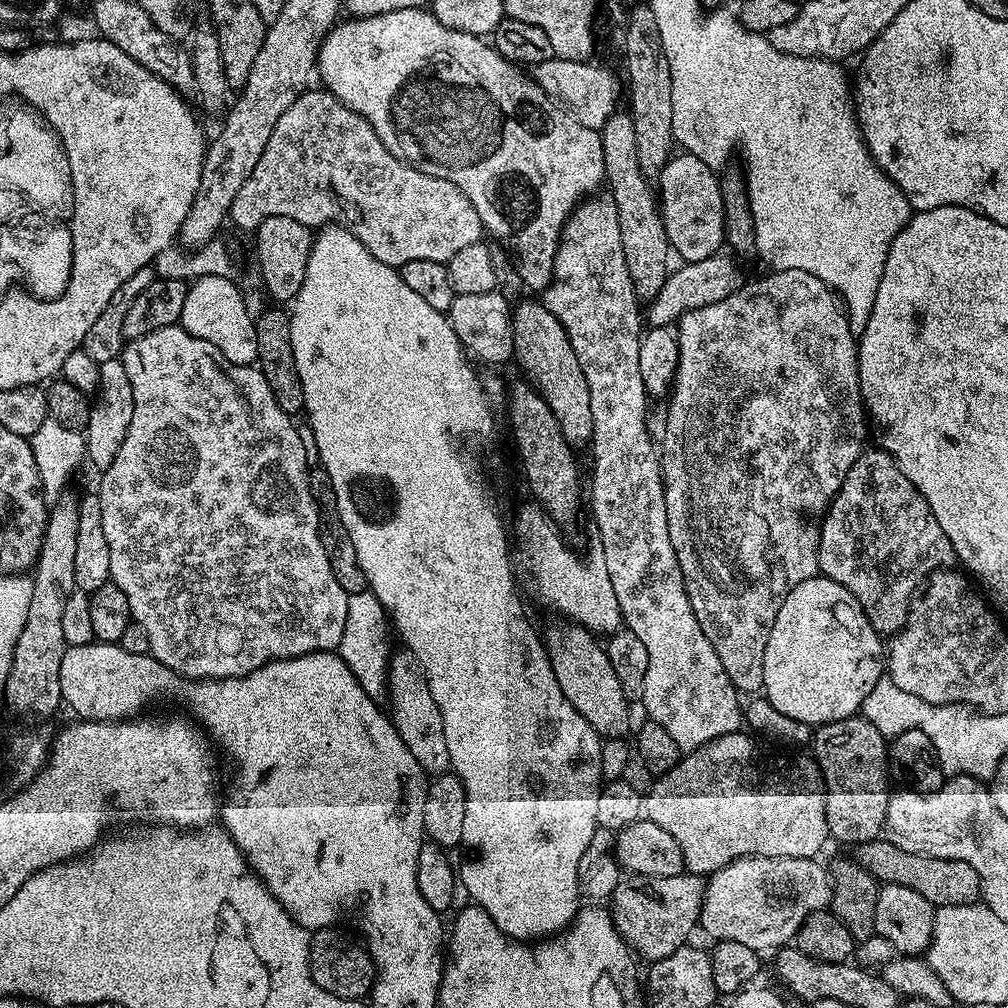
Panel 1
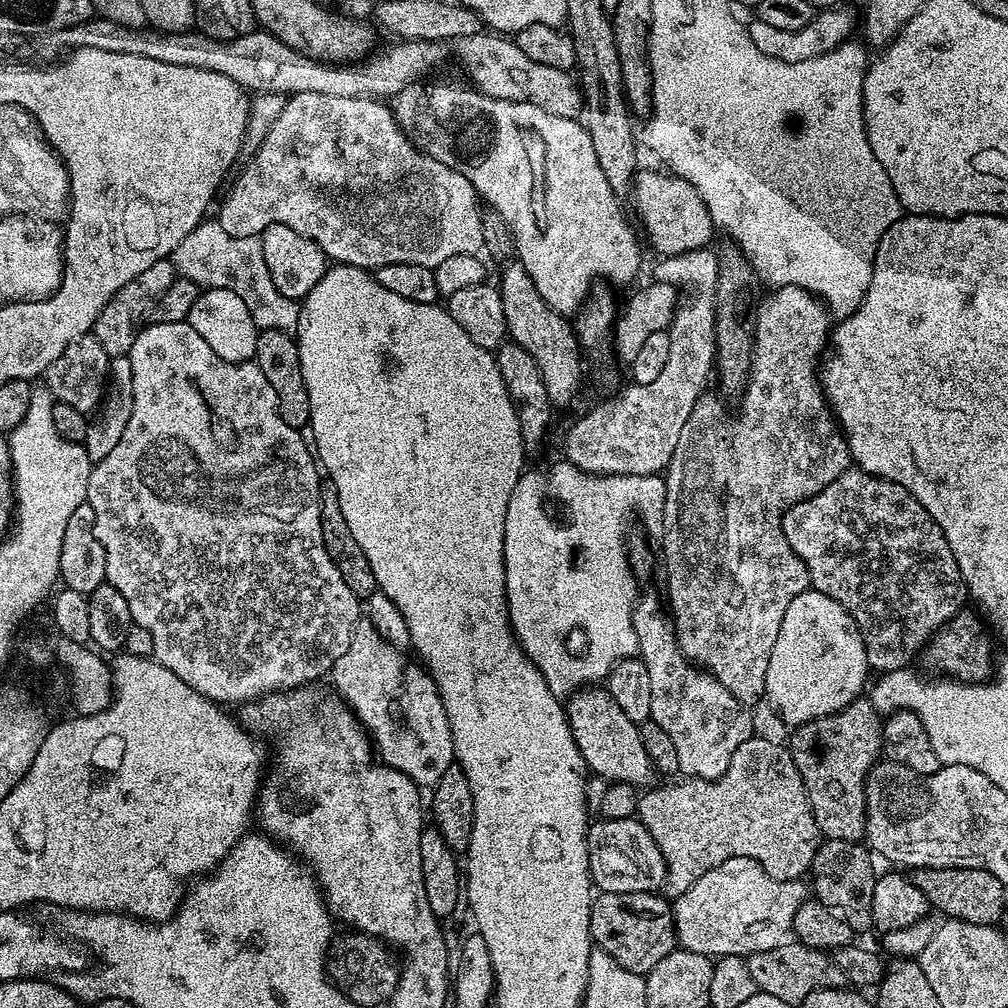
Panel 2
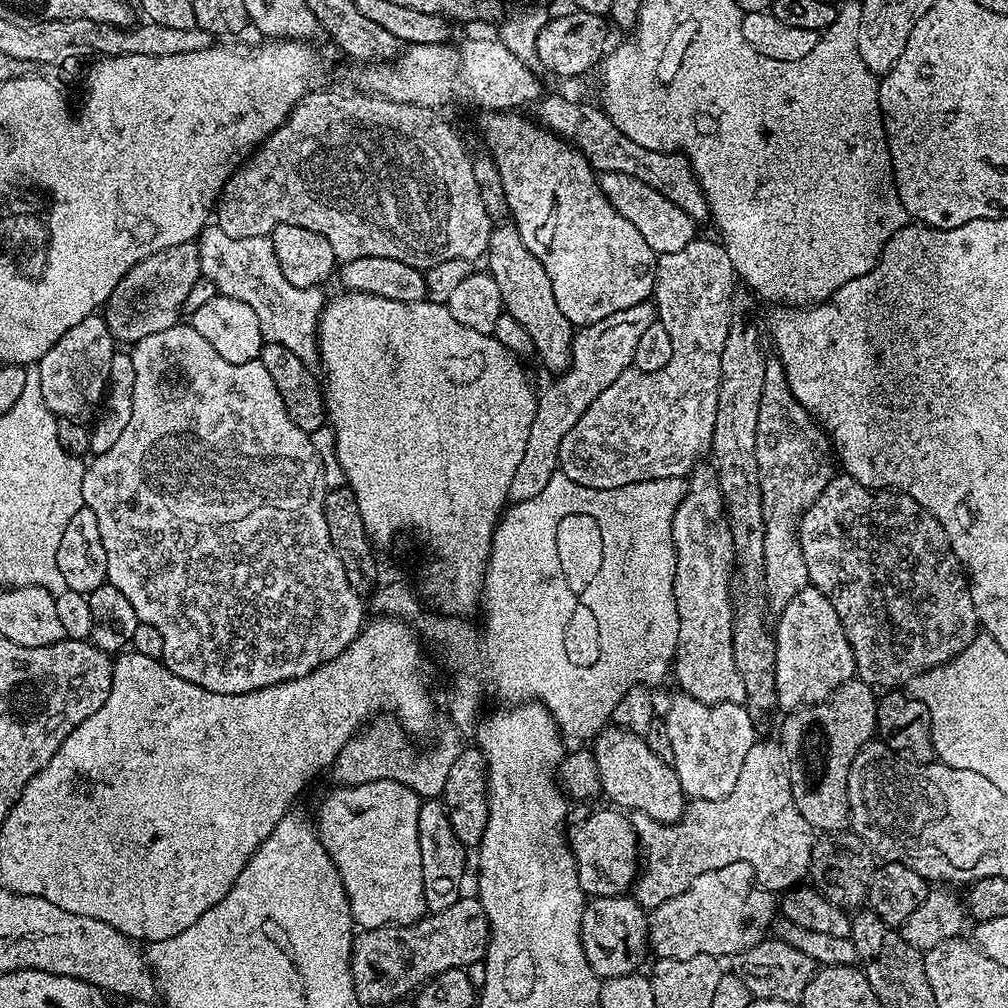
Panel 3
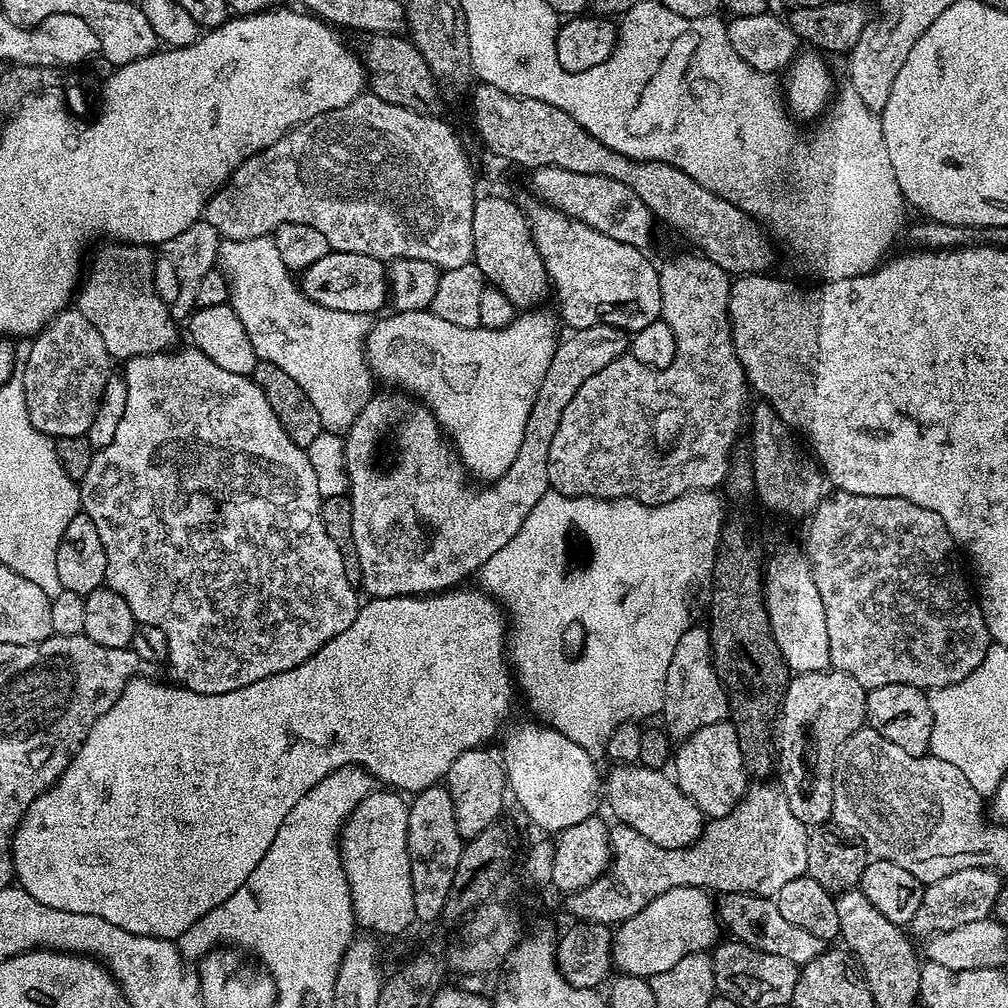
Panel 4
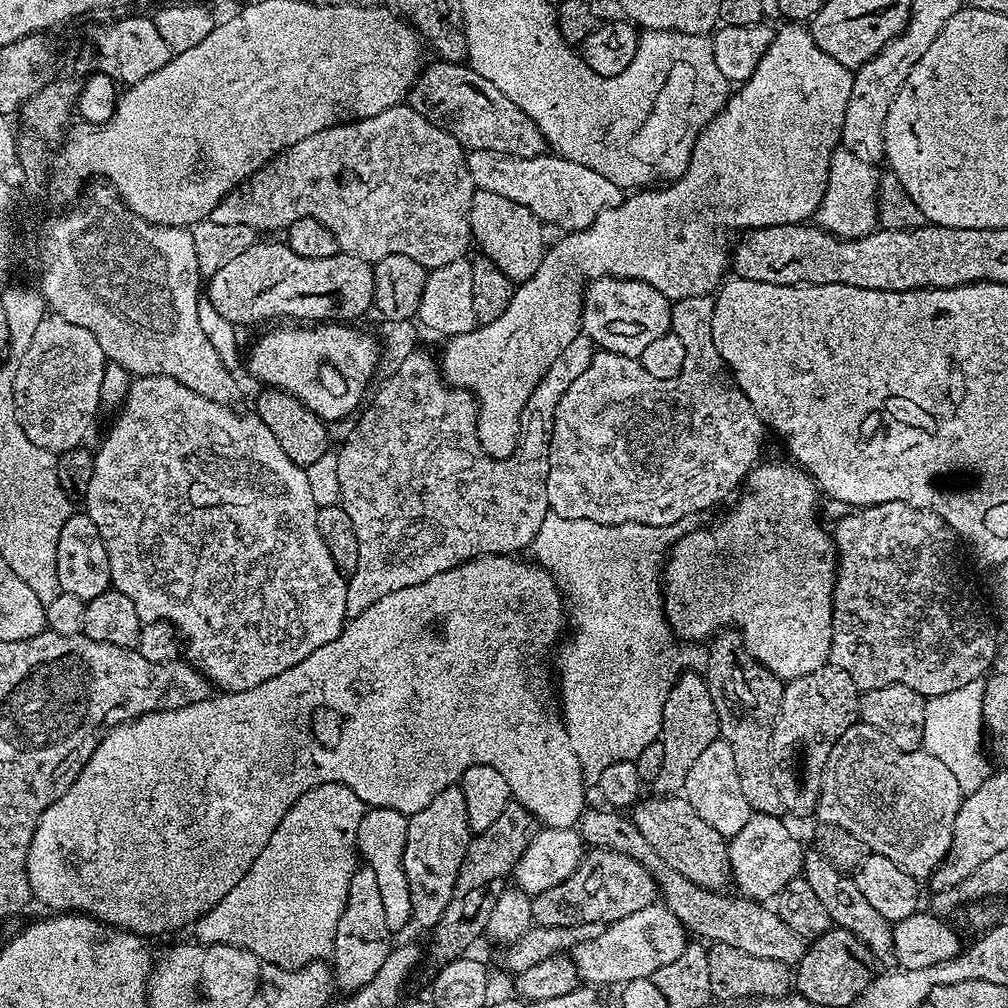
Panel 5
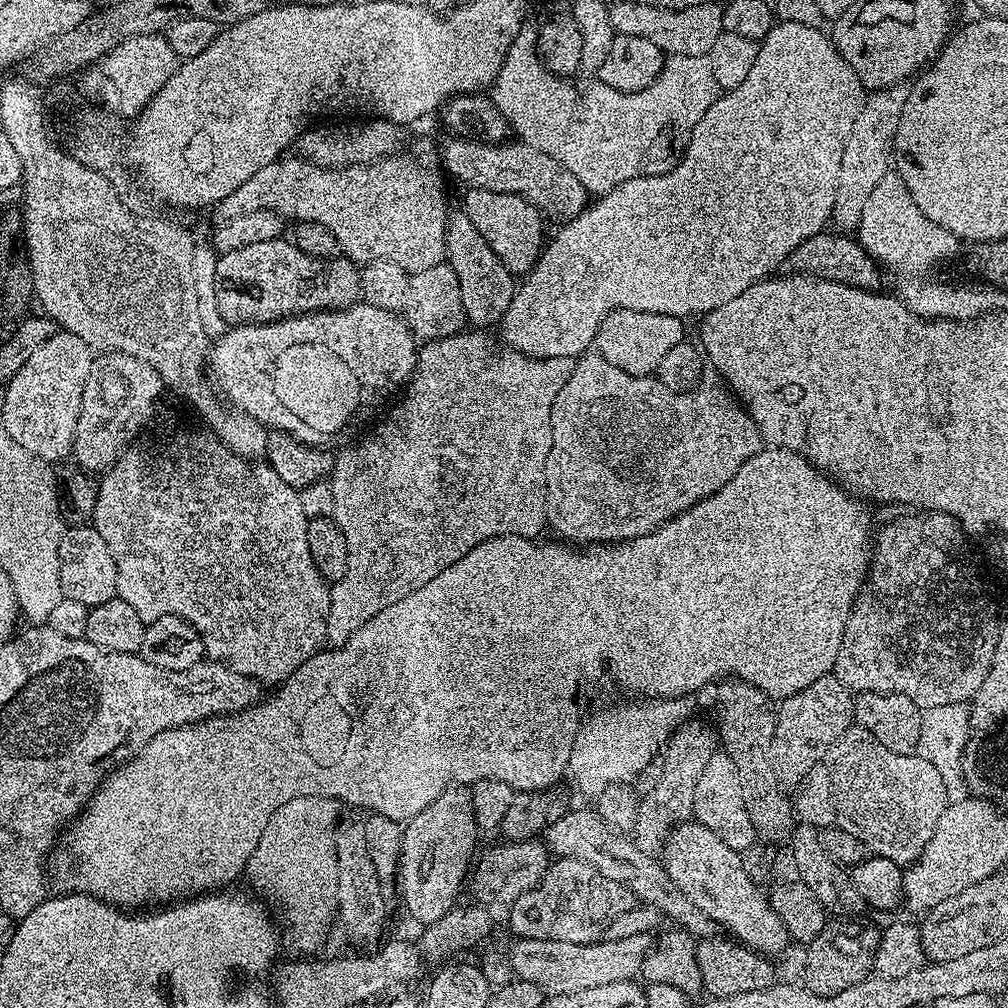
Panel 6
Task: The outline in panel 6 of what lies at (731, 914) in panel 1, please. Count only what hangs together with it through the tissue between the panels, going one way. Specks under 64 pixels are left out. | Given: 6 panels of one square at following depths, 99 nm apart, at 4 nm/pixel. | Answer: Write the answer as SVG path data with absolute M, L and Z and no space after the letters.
M648 936L621 938L617 941L599 939L590 944L558 942L557 940L517 939L510 955L511 969L519 979L529 980L548 994L570 994L578 990L590 990L590 986L606 986L610 982L631 980L639 973L650 947Z

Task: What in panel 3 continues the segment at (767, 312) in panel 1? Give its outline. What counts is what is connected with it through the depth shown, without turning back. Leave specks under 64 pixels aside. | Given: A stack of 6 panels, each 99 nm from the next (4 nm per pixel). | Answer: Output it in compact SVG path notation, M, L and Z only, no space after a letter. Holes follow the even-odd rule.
M772 358L765 363L766 378L762 390L762 402L758 406L758 430L756 431L756 461L762 490L764 507L764 571L762 588L766 593L766 604L773 613L781 610L806 587L809 587L806 558L802 558L798 525L800 515L812 505L814 498L826 490L834 475L834 449L823 428L812 419L801 404L796 401L784 377L779 360ZM704 466L691 473L686 491L672 519L672 541L676 551L674 570L674 606L678 610L678 646L674 661L674 680L680 683L683 695L703 704L744 704L746 688L736 673L732 654L732 618L734 600L728 597L728 575L734 572L732 535L728 529L728 518L724 501L720 498L720 487L711 467Z

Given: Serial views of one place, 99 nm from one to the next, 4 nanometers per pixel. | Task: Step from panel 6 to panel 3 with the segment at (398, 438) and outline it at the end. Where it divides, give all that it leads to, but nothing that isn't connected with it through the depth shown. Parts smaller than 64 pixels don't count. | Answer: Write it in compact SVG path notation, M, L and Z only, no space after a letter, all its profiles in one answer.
M645 302L630 306L630 310L618 310L618 314L610 314L610 318L585 324L573 335L568 369L559 373L553 379L556 381L545 392L541 391L536 401L534 422L530 422L530 438L526 438L526 451L510 482L508 494L513 501L534 498L534 494L538 494L558 471L562 438L566 438L574 422L586 414L590 402L594 402L594 398L598 398L598 394L602 394L618 374L633 367L634 349L638 347L642 333L657 320L655 303Z

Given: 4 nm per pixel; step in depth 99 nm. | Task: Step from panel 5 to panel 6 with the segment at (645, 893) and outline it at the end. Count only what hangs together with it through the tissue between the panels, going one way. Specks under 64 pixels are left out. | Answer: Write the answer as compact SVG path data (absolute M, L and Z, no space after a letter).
M556 858L544 876L507 909L513 937L522 940L557 940L590 944L599 939L608 925L634 906L629 885L601 876L594 866L577 860Z

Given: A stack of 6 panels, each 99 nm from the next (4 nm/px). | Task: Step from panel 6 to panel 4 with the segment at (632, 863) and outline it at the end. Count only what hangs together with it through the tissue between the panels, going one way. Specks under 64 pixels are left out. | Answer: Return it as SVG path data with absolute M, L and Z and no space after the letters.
M730 892L718 900L718 919L731 939L741 944L749 944L766 954L778 954L797 966L802 966L818 954L826 951L826 941L786 922L786 917L778 911L775 899L767 896L753 896L746 892Z

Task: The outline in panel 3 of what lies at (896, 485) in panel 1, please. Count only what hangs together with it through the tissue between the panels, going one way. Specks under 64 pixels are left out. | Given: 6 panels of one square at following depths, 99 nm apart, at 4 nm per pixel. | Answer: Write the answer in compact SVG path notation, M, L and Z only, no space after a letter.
M847 474L833 475L826 490L822 490L822 494L818 494L818 498L814 498L812 505L800 515L798 535L802 558L806 558L809 585L823 594L830 602L830 606L834 606L834 614L838 614L842 630L850 642L850 650L856 663L856 676L872 685L873 689L896 690L901 686L911 685L912 680L923 672L942 666L965 652L972 639L978 635L972 589L964 569L960 566L960 560L950 546L950 538L946 538L946 530L942 530L938 518L934 518L925 508L918 506L918 502L914 502L914 498L910 498L905 492L867 488Z

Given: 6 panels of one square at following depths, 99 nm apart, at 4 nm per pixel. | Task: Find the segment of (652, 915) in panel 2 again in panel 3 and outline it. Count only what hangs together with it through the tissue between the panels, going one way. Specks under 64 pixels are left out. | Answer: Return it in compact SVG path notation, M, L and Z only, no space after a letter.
M629 895L623 896L598 896L589 899L582 910L582 922L580 923L580 942L582 954L586 956L586 962L594 974L609 980L619 976L630 976L637 971L636 968L644 960L644 955L649 955L648 947L648 922L645 909L641 908Z

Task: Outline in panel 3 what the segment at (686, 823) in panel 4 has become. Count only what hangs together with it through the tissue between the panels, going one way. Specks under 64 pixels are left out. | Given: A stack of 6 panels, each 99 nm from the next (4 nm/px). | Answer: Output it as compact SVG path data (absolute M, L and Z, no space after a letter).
M606 726L591 741L590 751L598 766L601 793L605 797L608 795L617 809L648 814L659 824L674 824L679 820L686 807L682 782L678 782L678 774L671 763L658 758L658 754L646 746L643 736Z

